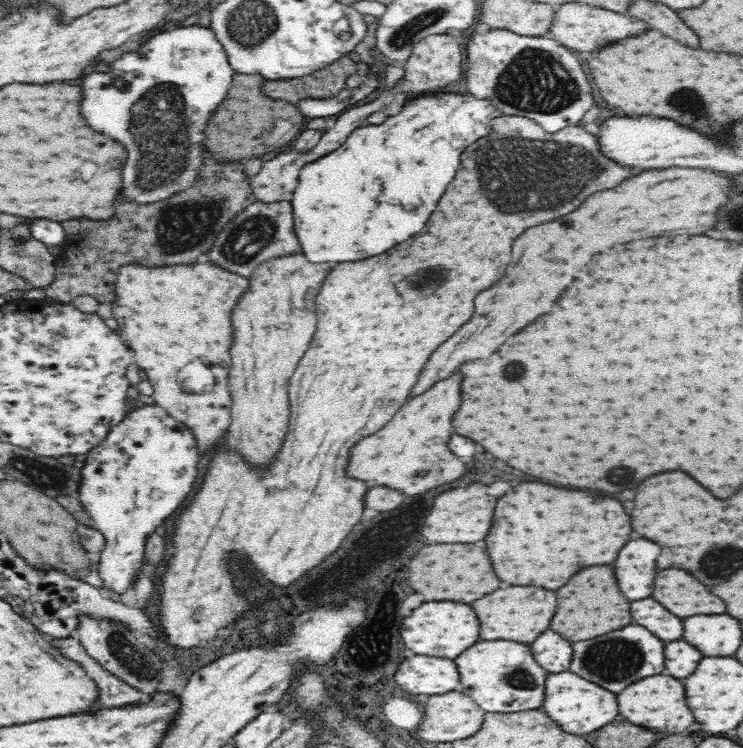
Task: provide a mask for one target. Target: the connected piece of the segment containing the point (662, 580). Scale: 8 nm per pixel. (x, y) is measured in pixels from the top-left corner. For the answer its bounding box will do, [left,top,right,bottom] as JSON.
[654,570,724,618]

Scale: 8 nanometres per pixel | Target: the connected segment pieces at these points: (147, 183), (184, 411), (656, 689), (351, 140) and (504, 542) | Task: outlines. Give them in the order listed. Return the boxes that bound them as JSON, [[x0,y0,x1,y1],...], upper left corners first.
[[80,24,234,205],[112,262,249,456],[618,674,692,732],[292,96,500,264],[486,482,630,590]]

